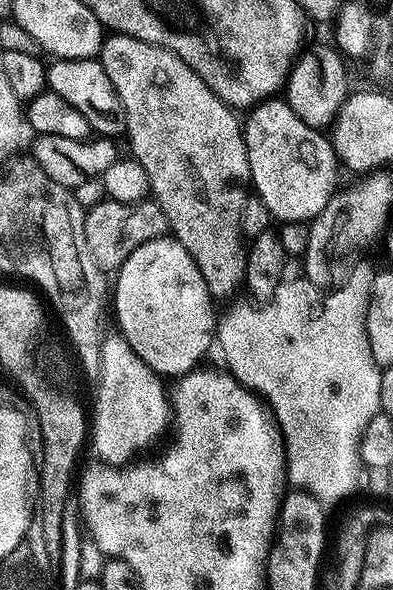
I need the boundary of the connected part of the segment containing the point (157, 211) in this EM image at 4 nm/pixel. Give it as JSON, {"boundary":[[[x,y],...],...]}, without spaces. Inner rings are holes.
{"boundary":[[[105,198],[97,206],[86,209],[86,213],[85,242],[89,242],[89,254],[93,254],[97,266],[101,266],[103,271],[108,274],[118,273],[119,267],[127,261],[129,254],[133,254],[133,250],[137,250],[137,246],[145,246],[145,242],[162,240],[169,232],[165,210],[159,205],[158,200],[154,198],[138,200],[132,204]]]}

